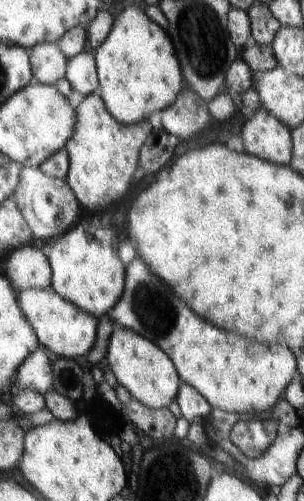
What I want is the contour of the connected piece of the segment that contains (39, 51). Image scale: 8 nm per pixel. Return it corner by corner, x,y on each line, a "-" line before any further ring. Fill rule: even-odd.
39,43
28,51
34,80
55,86
65,77
67,57
61,52
58,43

